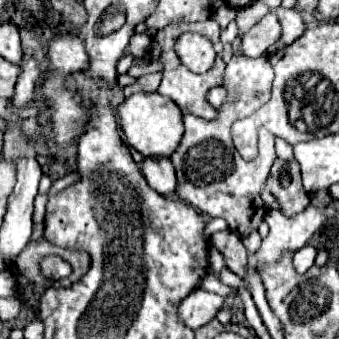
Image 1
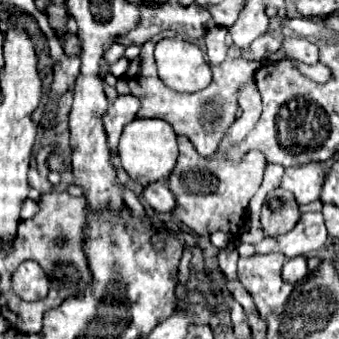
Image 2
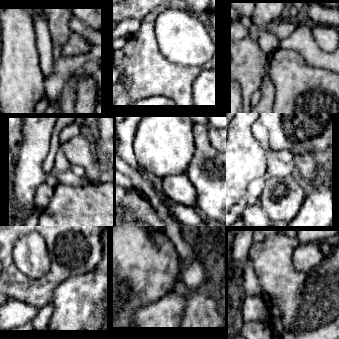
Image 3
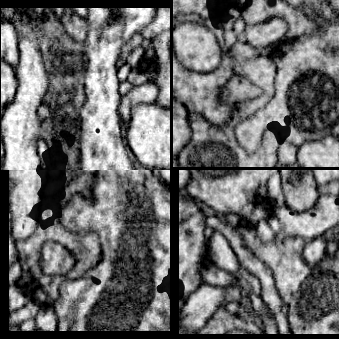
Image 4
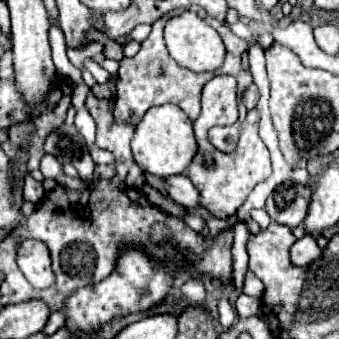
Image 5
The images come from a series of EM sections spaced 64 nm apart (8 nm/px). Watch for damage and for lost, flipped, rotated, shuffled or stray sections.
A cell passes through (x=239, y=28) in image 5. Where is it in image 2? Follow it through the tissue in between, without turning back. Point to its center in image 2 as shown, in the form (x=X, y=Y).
(x=216, y=45)

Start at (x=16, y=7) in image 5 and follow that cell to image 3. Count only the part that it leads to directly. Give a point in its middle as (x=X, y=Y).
(x=22, y=83)

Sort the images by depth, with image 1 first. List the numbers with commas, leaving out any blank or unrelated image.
1, 4, 2, 3, 5

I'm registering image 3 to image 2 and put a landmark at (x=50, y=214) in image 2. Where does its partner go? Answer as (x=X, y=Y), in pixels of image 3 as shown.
(x=70, y=202)

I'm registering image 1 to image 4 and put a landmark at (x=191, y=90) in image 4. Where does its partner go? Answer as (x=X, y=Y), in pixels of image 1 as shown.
(x=188, y=93)

